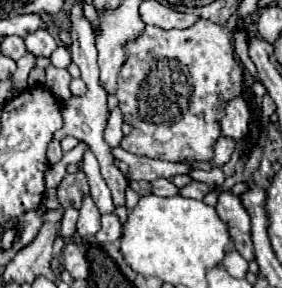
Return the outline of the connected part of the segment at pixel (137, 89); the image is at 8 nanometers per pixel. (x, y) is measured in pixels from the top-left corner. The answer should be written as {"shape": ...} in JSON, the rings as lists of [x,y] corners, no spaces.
{"shape":[[[198,19],[196,25],[188,29],[172,29],[164,31],[154,25],[146,25],[142,35],[128,41],[126,61],[118,73],[118,91],[116,97],[120,101],[120,109],[130,117],[132,131],[122,137],[120,147],[150,159],[174,161],[174,163],[192,163],[192,161],[208,161],[214,155],[214,145],[222,137],[220,119],[224,117],[226,105],[242,95],[244,89],[244,69],[234,55],[232,31],[226,27]]]}

